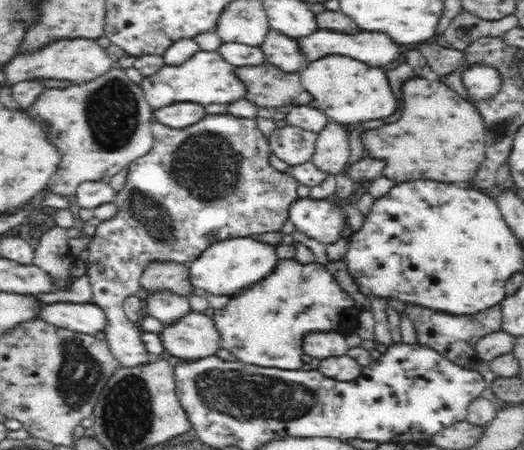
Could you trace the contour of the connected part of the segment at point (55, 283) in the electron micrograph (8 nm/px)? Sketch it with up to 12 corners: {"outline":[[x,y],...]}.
{"outline":[[67,229],[38,237],[31,265],[51,278],[54,293],[70,291],[74,265]]}

